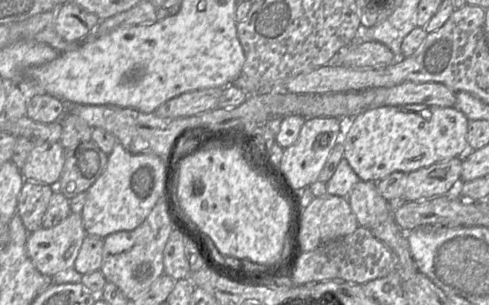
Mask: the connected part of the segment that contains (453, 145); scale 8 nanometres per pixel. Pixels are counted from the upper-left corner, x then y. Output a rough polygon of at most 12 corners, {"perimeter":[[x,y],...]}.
{"perimeter":[[456,107],[366,109],[344,158],[377,182],[468,151]]}

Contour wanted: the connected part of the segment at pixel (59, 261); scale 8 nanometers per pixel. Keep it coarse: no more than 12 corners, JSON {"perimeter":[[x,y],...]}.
{"perimeter":[[81,215],[30,233],[27,255],[44,276],[74,267]]}

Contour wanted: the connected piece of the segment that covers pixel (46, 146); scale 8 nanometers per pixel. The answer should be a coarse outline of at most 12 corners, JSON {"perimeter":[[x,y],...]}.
{"perimeter":[[60,142],[35,144],[25,181],[57,186],[65,163]]}

